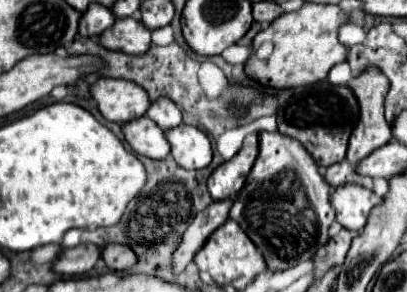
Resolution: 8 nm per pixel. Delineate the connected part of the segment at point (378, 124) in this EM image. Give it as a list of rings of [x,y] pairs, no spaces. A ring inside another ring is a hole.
[[[367,69],[367,73],[359,73],[357,77],[353,77],[347,83],[347,87],[355,93],[355,97],[359,101],[359,125],[355,125],[355,129],[351,133],[349,151],[345,155],[347,161],[351,165],[355,165],[363,157],[367,157],[371,151],[375,151],[391,141],[391,125],[387,125],[387,121],[383,117],[383,97],[387,95],[389,81],[387,81],[387,77],[383,77],[383,73],[379,73],[379,69]]]

